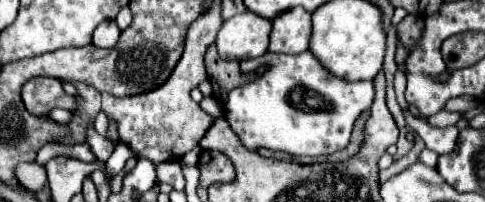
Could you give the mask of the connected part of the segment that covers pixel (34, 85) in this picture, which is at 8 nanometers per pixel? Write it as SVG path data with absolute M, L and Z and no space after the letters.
M31 78L21 88L21 100L29 114L47 116L53 108L73 110L75 98L63 90L57 78Z

